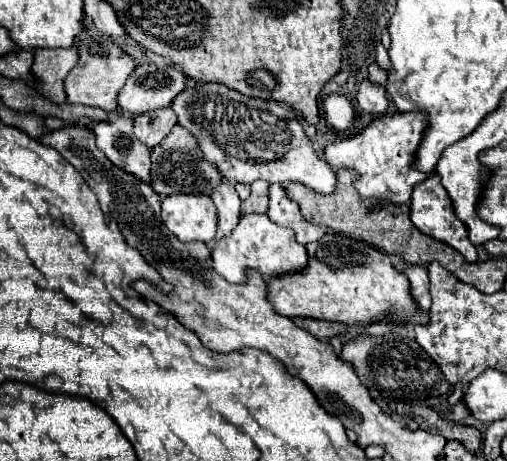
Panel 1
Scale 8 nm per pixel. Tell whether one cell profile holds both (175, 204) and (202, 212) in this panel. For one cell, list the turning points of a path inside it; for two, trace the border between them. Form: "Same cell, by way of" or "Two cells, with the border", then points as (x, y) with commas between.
Same cell, by way of (201, 213)

